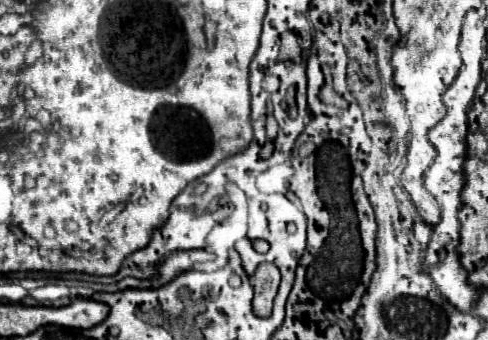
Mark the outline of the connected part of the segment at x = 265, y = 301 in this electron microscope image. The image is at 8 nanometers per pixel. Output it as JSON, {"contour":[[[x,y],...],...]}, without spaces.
{"contour":[[[262,262],[256,268],[256,274],[252,276],[252,288],[254,288],[254,300],[252,310],[260,318],[268,318],[272,312],[272,302],[280,286],[280,272],[274,264]]]}

